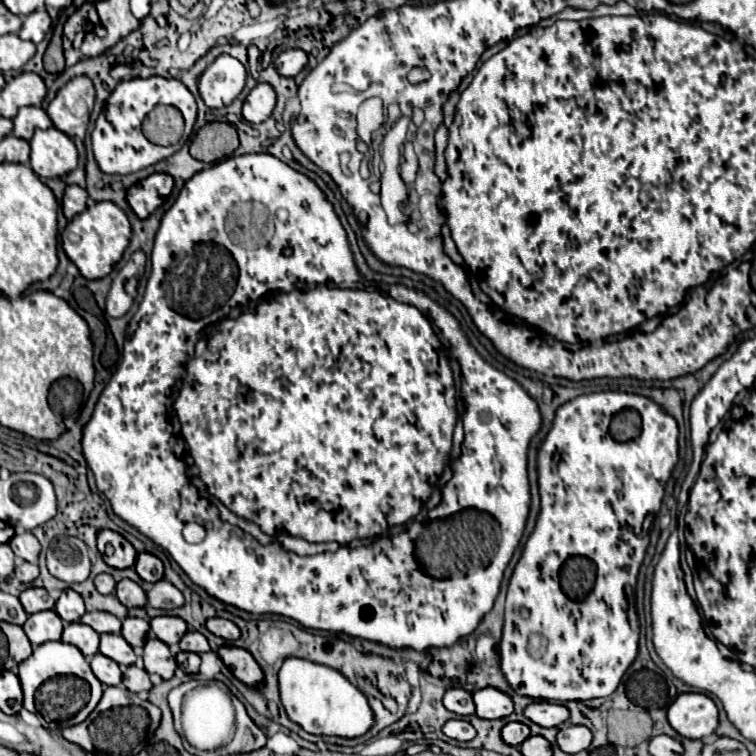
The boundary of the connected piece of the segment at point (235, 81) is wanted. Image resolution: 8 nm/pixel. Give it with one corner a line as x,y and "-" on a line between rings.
218,55
214,63
210,63
200,79
198,91
202,101
210,109
222,109
230,105
246,85
246,67
234,59
232,55

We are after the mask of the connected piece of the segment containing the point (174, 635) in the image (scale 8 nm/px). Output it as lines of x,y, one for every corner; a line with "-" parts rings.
162,615
162,617
154,617
150,619
150,627
154,631
154,635
164,641
166,645
174,645
180,641
180,637
188,631
186,623
180,617
170,617
170,615

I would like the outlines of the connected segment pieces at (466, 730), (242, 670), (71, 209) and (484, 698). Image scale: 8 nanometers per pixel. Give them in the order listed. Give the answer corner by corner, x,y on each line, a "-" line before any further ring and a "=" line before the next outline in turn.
462,719
446,721
442,731
444,731
444,735
448,735
448,737
452,737
456,741
470,741
476,735
476,729
468,721
462,721
=
224,645
218,649
218,657
224,661
226,667
232,667
234,677
240,679
242,683
256,685
256,687
262,685
262,681
264,681
262,669
246,649
=
68,185
64,191
64,199
62,199
62,211
66,215
66,219
72,219
74,215
82,213
88,205
88,193
86,189
78,187
78,185
=
496,687
478,689
472,695
474,695
474,705
476,705
476,715
482,719
502,719
514,711
512,697
502,693

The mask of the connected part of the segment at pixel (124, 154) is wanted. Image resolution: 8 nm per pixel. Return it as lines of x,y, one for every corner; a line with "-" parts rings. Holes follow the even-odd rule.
148,77
148,79
126,79
120,81
120,85
110,93
110,97
104,103
104,109
96,121
96,127
92,131
92,149
94,149
94,157
100,165
100,169
108,175
128,175
134,171
140,171
144,167
150,167
170,155
174,155
188,139
188,135
192,133
196,121
196,101
194,95
188,91
188,87
184,83
180,83
178,79
172,77
-
166,103
166,105
174,105
180,109
180,113
186,119
186,133
182,143
174,145
174,147
160,147
150,143
140,125
142,119
146,117
148,111
152,111
156,105

